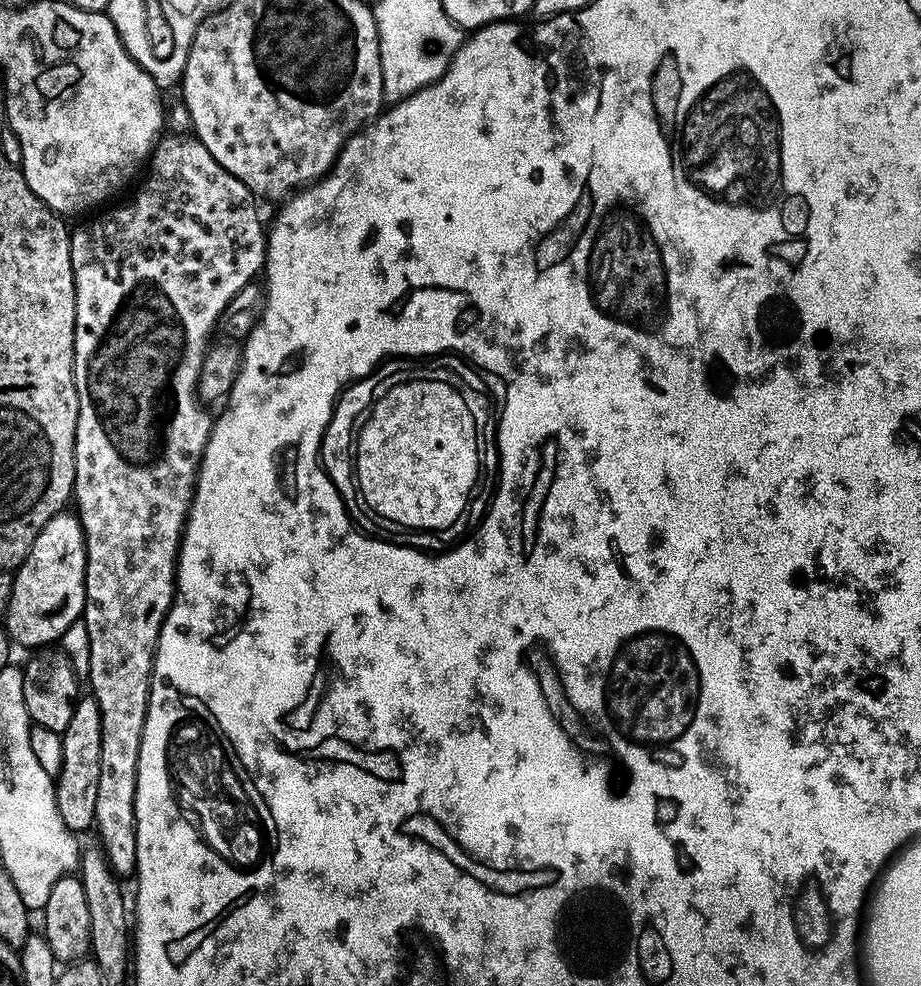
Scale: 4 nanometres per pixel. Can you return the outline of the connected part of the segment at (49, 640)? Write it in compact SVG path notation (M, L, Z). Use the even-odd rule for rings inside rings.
M65 510L58 513L54 518L50 518L50 522L46 522L46 526L42 526L42 530L38 534L38 538L34 538L34 546L30 546L30 554L26 554L26 558L15 569L12 578L12 593L10 594L10 610L3 620L3 627L6 629L13 645L24 648L32 648L28 650L40 650L45 646L52 646L57 643L66 634L66 630L70 630L72 624L77 623L84 615L84 575L86 574L86 546L84 545L84 527L80 524L79 515L75 511Z

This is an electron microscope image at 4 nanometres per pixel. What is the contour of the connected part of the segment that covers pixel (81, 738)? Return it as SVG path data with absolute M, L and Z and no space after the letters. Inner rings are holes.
M77 699L70 726L61 735L61 748L62 766L54 780L58 814L62 814L62 822L66 822L71 832L83 834L96 822L94 806L98 802L98 774L102 770L102 714L96 700Z

